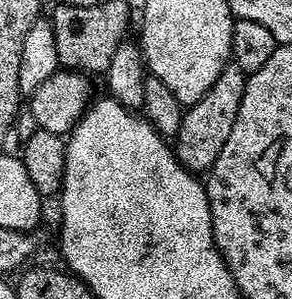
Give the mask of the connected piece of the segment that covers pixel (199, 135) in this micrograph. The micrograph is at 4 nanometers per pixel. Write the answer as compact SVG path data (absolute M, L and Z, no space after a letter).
M228 63L220 71L216 83L208 87L208 91L195 105L189 106L182 114L177 136L173 138L172 148L178 161L191 173L198 175L214 166L214 160L220 155L224 143L228 143L228 131L232 131L232 123L236 123L236 111L240 111L240 99L244 99L244 87L247 74L239 65Z

